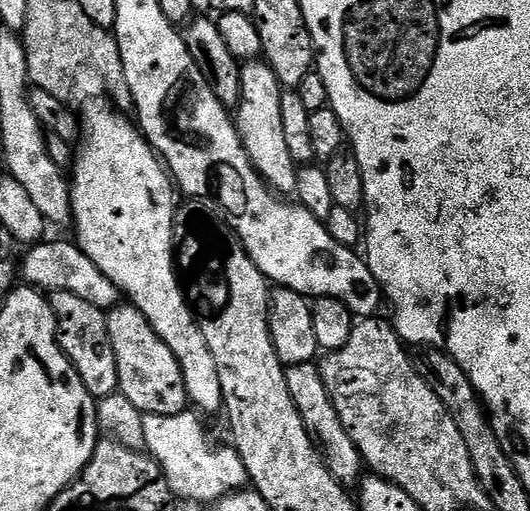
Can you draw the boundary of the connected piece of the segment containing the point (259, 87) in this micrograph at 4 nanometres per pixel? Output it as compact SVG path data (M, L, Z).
M252 60L239 71L241 92L237 107L237 125L239 139L249 157L253 168L263 177L263 181L272 190L283 196L295 193L297 184L297 163L289 156L289 147L285 145L285 131L281 121L281 96L284 87L263 60Z

